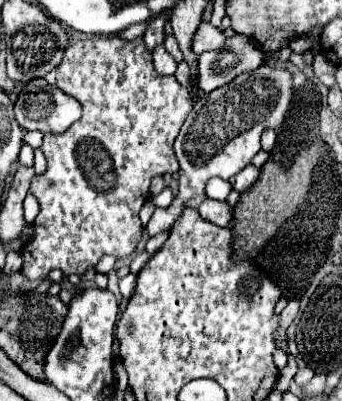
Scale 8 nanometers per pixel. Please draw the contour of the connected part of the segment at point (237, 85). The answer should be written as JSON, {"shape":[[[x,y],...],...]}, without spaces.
{"shape":[[[260,66],[246,76],[236,76],[230,84],[202,96],[192,106],[186,122],[182,124],[176,140],[174,152],[180,164],[180,192],[174,198],[172,206],[162,210],[156,208],[150,222],[146,224],[146,232],[150,236],[170,230],[174,220],[180,216],[184,202],[198,194],[204,194],[206,182],[213,177],[229,180],[242,168],[250,164],[254,154],[260,150],[260,134],[264,128],[280,128],[286,112],[290,108],[292,98],[292,76],[282,68]]]}

